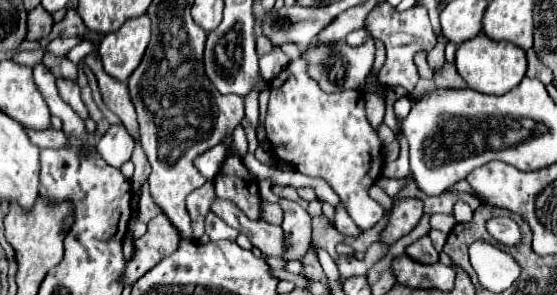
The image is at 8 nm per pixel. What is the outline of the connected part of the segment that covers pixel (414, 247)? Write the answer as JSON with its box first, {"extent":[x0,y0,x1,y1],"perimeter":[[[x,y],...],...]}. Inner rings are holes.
{"extent":[406,236,438,264],"perimeter":[[[422,236],[414,244],[410,244],[406,248],[406,254],[414,262],[420,262],[420,264],[434,264],[434,262],[438,262],[438,252],[434,250],[434,246],[432,246],[432,242],[430,242],[428,236]]]}

